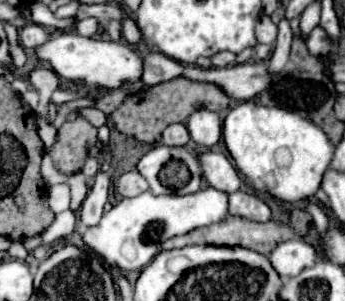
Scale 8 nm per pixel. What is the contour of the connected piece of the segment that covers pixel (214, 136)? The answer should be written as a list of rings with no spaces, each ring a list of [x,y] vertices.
[[[195,111],[185,125],[191,139],[201,147],[213,147],[221,139],[221,119],[215,111]]]

